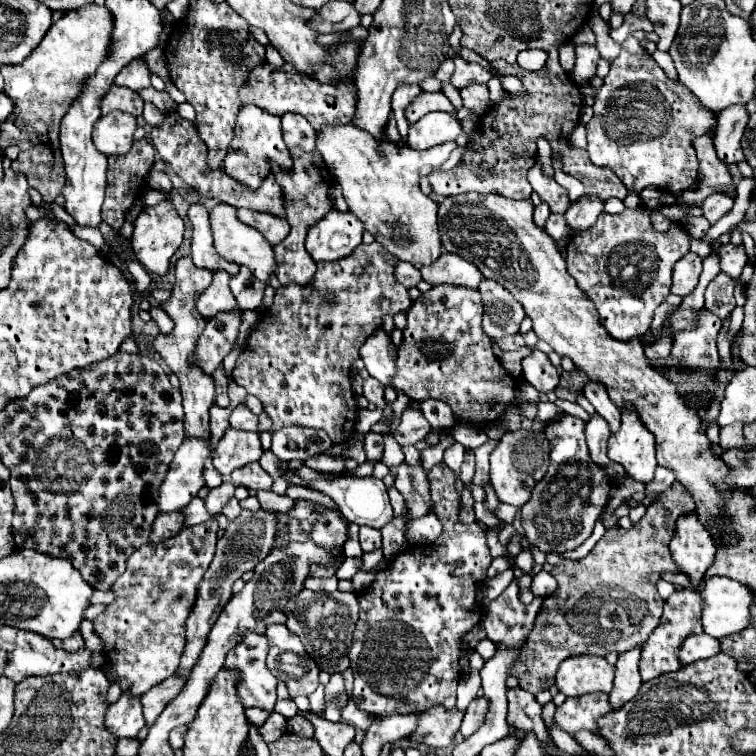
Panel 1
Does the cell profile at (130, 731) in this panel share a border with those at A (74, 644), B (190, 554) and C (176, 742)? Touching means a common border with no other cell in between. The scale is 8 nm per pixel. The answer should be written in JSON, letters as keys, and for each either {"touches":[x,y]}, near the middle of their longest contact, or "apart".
{"A":"apart","B":{"touches":[130,695]},"C":"apart"}

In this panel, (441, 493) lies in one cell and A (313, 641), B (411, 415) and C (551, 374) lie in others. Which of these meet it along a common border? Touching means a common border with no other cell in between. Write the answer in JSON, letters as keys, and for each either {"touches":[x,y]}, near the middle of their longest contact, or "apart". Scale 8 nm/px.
{"A":{"touches":[354,630]},"B":"apart","C":"apart"}

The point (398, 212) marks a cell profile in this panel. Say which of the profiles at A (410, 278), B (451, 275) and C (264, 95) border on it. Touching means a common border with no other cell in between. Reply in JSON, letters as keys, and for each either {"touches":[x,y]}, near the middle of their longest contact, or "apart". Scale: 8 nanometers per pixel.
{"A":{"touches":[410,263]},"B":{"touches":[432,262]},"C":{"touches":[334,126]}}

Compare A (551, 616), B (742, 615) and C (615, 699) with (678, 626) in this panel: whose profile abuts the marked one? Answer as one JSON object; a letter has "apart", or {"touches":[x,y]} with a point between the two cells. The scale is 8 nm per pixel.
{"A":{"touches":[657,625]},"B":{"touches":[700,612]},"C":{"touches":[638,665]}}

